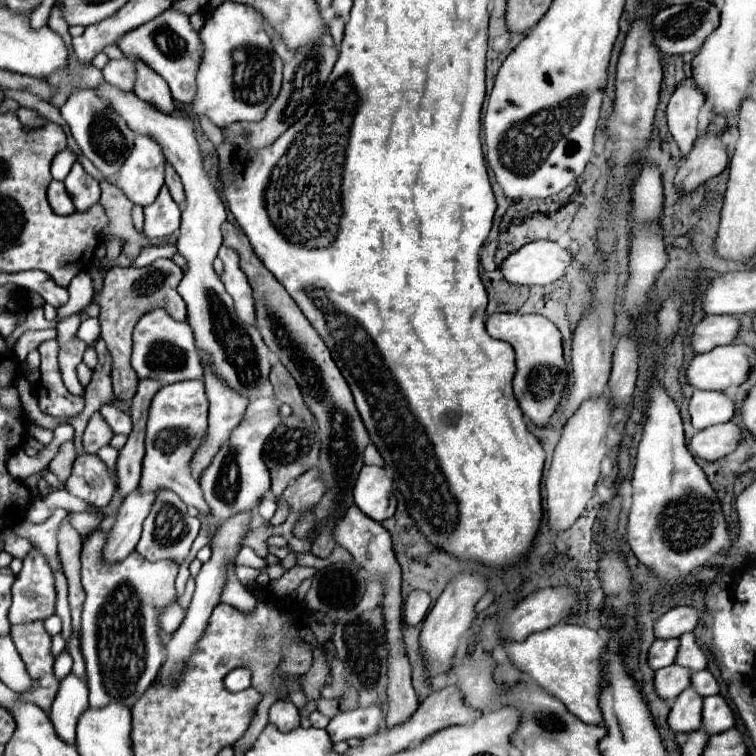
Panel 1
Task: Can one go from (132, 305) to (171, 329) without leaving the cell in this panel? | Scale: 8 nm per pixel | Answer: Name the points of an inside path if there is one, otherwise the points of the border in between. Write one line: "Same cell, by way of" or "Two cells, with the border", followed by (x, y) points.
Two cells, with the border (140, 379), (130, 363), (132, 335), (139, 318), (143, 314), (161, 307), (175, 320), (188, 321)

